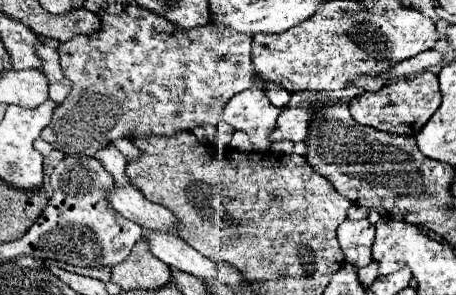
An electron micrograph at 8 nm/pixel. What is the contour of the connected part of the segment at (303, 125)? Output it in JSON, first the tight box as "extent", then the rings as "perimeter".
{"extent":[270,108,310,142],"perimeter":[[[284,108],[278,116],[276,130],[272,132],[270,140],[288,138],[292,142],[304,142],[310,130],[310,108]]]}

